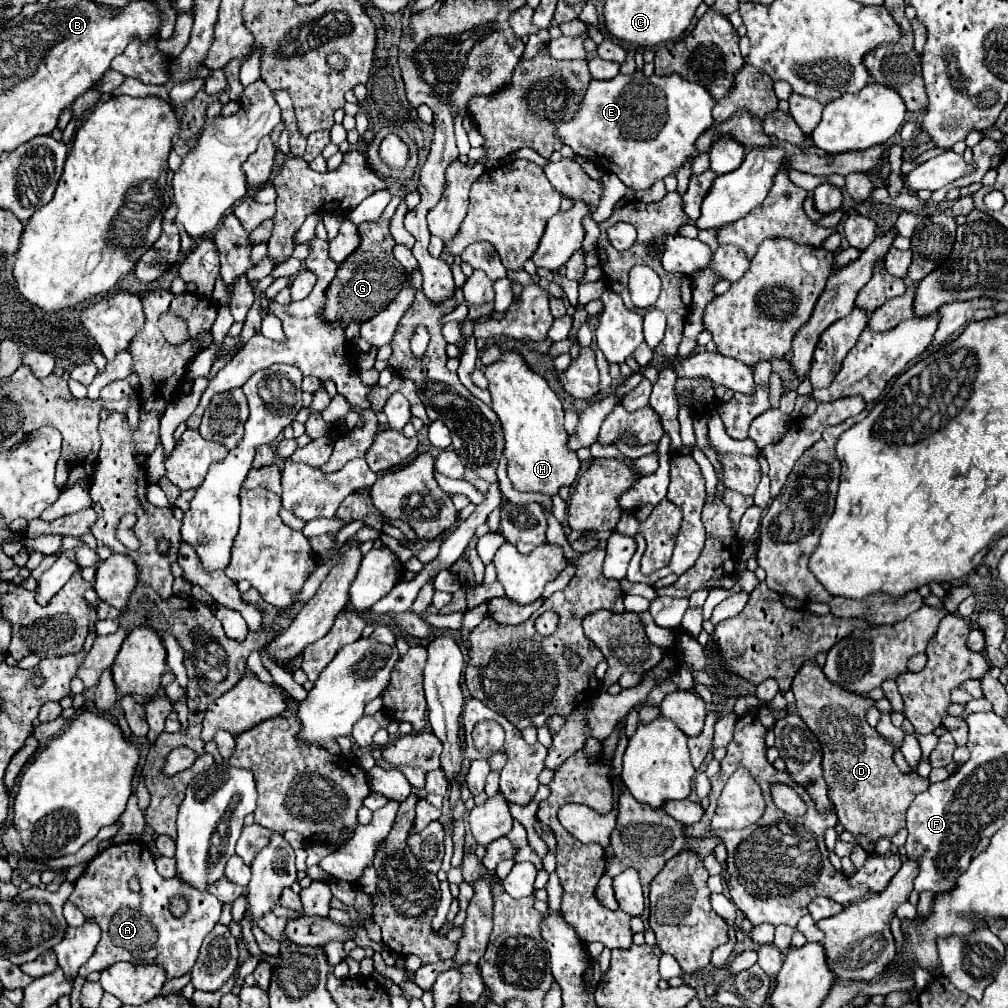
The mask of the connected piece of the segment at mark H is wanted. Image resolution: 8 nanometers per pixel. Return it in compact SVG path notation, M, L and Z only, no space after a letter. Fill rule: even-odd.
M509 352L501 358L501 362L487 366L485 376L489 380L489 392L493 396L493 410L499 416L503 432L505 432L505 450L503 452L509 460L507 476L513 482L515 490L541 492L541 494L553 496L559 492L561 486L571 486L577 478L581 462L579 462L577 454L567 448L569 434L563 428L563 406L561 406L561 400L557 398L557 394L547 386L547 382L541 376L531 372L531 368L515 352Z

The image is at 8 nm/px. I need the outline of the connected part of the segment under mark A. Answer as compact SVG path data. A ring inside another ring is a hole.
M143 842L113 844L99 852L85 868L83 876L75 882L75 890L69 900L91 920L101 926L101 940L95 954L79 968L79 976L101 972L115 962L133 964L161 964L167 972L167 980L185 976L191 972L201 942L207 932L217 924L223 904L209 892L197 890L191 884L183 884L179 878L165 880L155 868L155 858ZM137 876L141 882L139 892L131 892L127 882ZM175 894L189 898L189 914L175 918L169 912L169 900Z

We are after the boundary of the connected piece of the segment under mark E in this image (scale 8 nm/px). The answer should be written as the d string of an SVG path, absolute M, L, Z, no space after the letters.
M633 72L631 76L617 74L611 80L591 80L585 96L581 98L581 106L575 116L567 122L557 124L557 138L571 146L577 156L591 160L601 170L617 174L617 178L633 190L647 190L655 180L665 178L669 174L677 174L679 168L693 156L697 156L695 140L713 124L711 108L713 96L705 86L689 82L679 74L669 76L645 76L643 72Z

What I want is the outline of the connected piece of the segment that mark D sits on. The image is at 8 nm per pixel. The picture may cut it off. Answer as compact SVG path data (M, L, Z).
M815 658L805 660L793 678L791 690L803 722L821 740L825 782L835 800L839 822L853 834L865 834L873 842L881 836L893 836L905 826L905 812L913 798L929 788L929 780L917 774L903 774L893 762L895 746L865 722L865 712L873 700L845 688L839 688L823 674Z

